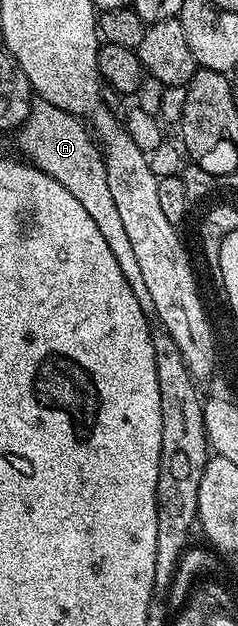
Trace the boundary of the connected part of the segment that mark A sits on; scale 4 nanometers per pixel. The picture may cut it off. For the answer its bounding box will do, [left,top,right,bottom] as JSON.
[18,100,156,320]

